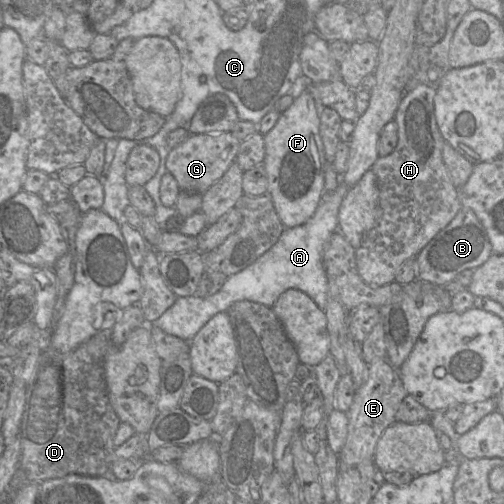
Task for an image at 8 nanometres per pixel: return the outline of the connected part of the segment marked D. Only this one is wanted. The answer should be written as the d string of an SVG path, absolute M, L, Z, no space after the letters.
M101 331L70 352L60 352L48 344L41 353L38 370L26 386L19 433L19 468L28 482L61 478L69 474L90 477L109 475L114 461L114 437L121 422L110 403L105 377L105 357L112 348L110 332Z

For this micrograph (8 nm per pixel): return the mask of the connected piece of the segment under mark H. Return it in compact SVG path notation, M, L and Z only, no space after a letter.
M423 84L405 93L395 115L398 125L397 146L388 156L379 157L371 169L376 175L379 190L379 219L365 235L355 254L358 273L363 281L371 286L384 286L394 282L401 265L409 258L416 257L442 229L449 225L462 207L458 188L454 186L443 161L442 149L445 139L435 116L436 93L437 89Z

